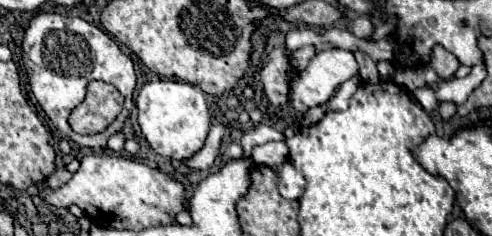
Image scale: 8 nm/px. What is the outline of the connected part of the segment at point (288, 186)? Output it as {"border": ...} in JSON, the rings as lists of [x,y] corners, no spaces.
{"border":[[[286,161],[280,173],[280,185],[278,185],[280,195],[286,199],[300,199],[304,193],[304,187],[306,187],[304,177]]]}

